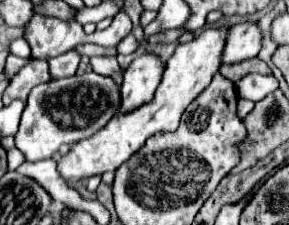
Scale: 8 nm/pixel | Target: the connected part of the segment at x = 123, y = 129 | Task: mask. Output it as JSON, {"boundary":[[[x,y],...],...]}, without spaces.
{"boundary":[[[219,27],[219,29],[205,29],[199,37],[195,37],[191,43],[179,45],[173,53],[173,57],[167,61],[163,79],[155,91],[155,97],[147,103],[141,105],[139,109],[125,113],[125,115],[115,115],[101,131],[93,133],[87,139],[77,141],[69,153],[65,153],[59,159],[59,173],[65,181],[77,181],[77,179],[89,179],[93,175],[103,175],[107,171],[119,169],[145,141],[163,131],[175,131],[183,111],[187,105],[211,83],[213,75],[221,67],[221,49],[225,47],[225,35],[229,33],[229,27]]]}

